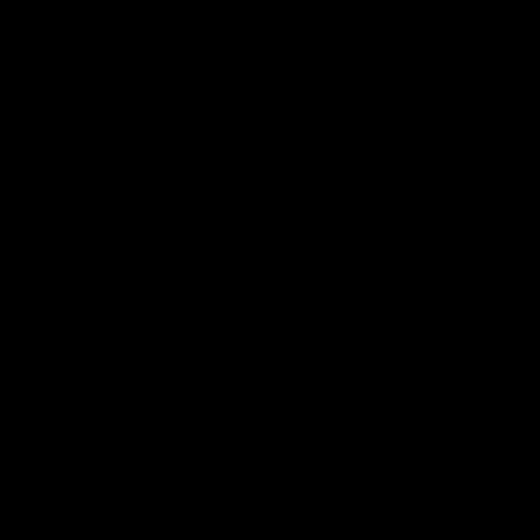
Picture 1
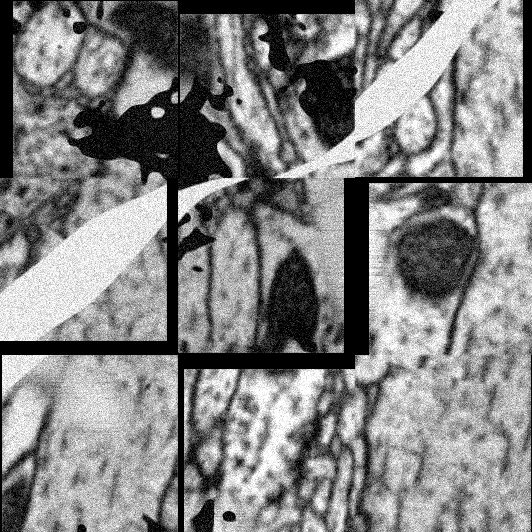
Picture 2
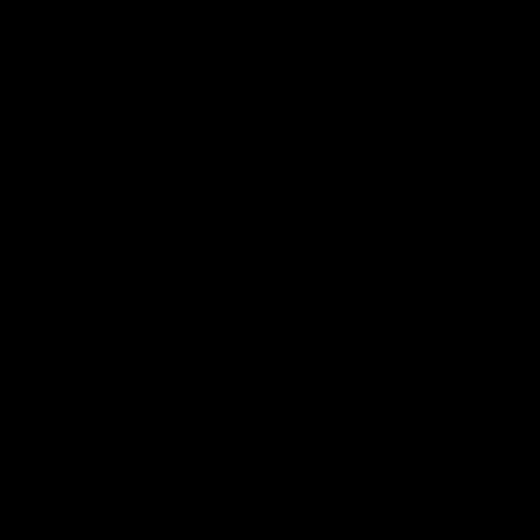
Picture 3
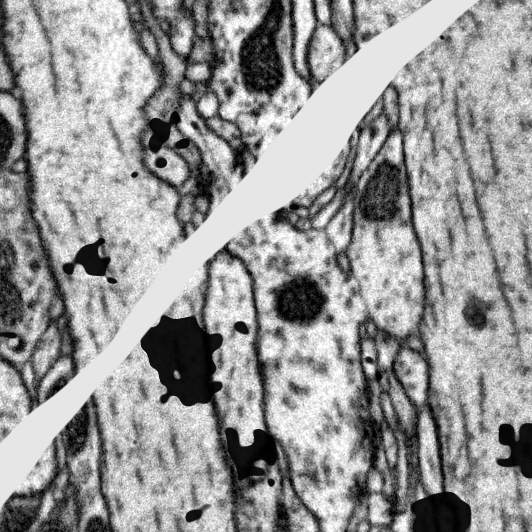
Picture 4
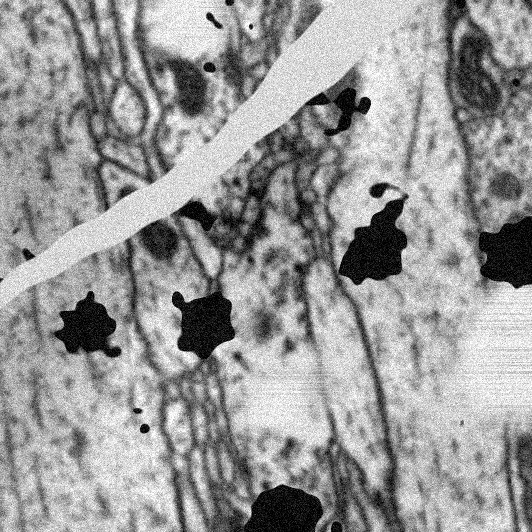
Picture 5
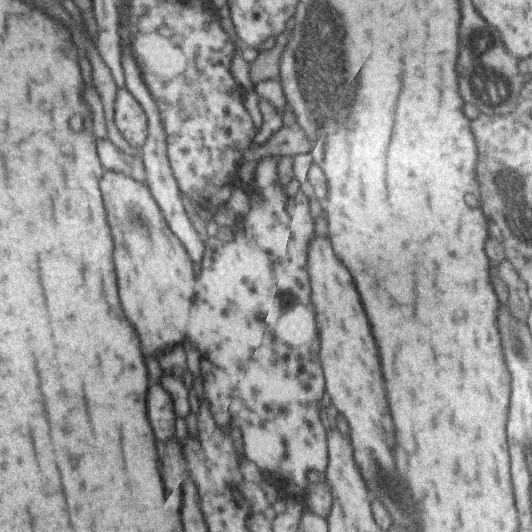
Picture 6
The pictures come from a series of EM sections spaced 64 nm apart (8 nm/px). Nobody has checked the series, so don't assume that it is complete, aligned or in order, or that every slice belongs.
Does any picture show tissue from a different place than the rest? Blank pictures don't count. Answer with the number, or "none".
none

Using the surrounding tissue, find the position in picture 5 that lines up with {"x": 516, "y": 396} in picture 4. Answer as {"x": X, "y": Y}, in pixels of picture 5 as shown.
{"x": 87, "y": 478}

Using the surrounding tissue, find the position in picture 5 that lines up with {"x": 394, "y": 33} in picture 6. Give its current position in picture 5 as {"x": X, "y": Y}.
{"x": 398, "y": 48}

